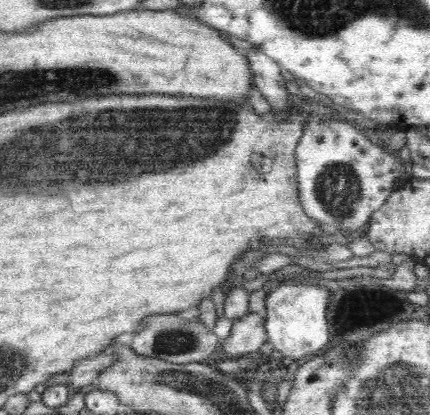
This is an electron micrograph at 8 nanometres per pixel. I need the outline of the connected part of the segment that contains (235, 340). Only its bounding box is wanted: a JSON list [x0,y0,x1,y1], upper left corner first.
[220,312,269,359]

